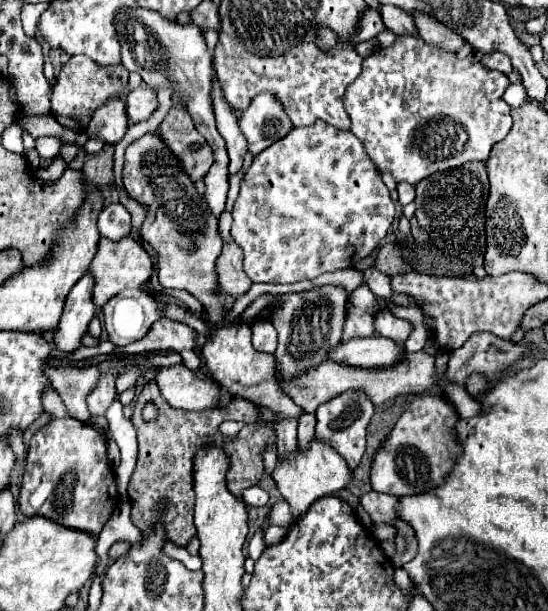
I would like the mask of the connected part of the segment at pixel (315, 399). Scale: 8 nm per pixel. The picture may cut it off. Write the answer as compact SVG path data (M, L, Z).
M418 351L418 353L408 353L408 357L398 363L392 369L380 371L380 369L360 369L360 367L352 367L352 365L338 365L336 361L324 361L320 363L316 369L310 369L306 375L294 379L292 383L280 383L284 393L302 409L308 409L308 413L314 413L318 405L326 403L328 399L336 397L338 393L344 393L348 389L356 389L362 391L370 397L370 401L374 405L382 405L384 401L396 397L396 395L408 395L408 393L424 393L426 389L438 385L438 371L436 371L436 363L434 357Z

